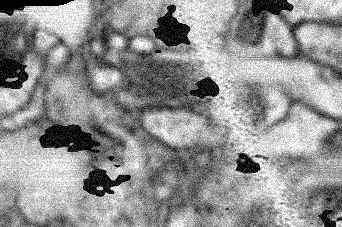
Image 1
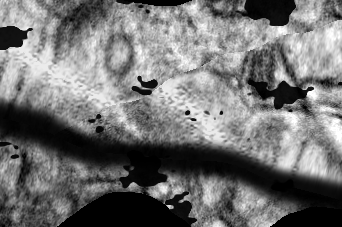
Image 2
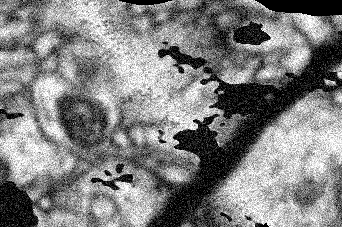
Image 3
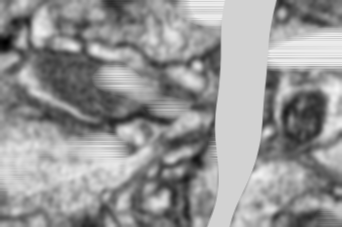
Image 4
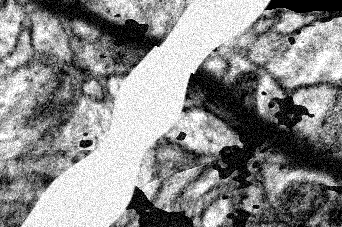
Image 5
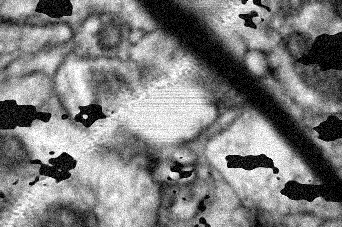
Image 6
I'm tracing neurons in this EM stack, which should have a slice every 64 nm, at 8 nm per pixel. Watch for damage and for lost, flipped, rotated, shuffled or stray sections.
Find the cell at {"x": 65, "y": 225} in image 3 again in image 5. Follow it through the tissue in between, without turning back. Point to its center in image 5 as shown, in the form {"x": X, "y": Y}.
{"x": 304, "y": 197}

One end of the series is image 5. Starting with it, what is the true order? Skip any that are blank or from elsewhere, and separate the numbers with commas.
5, 1, 2, 6, 4, 3

